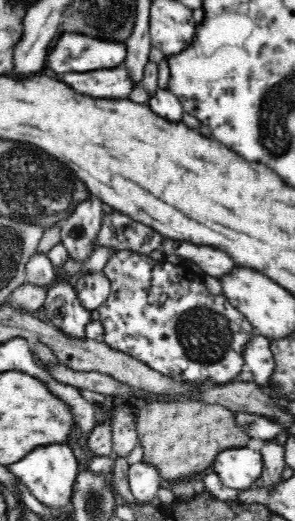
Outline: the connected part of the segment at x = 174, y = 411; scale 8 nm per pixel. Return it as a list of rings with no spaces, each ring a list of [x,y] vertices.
[[[178,399],[178,401],[147,401],[137,405],[136,417],[139,443],[144,448],[142,462],[158,468],[160,478],[166,481],[182,480],[185,475],[194,475],[213,464],[222,451],[247,447],[251,440],[236,422],[234,412],[222,404],[200,402],[196,399]]]

